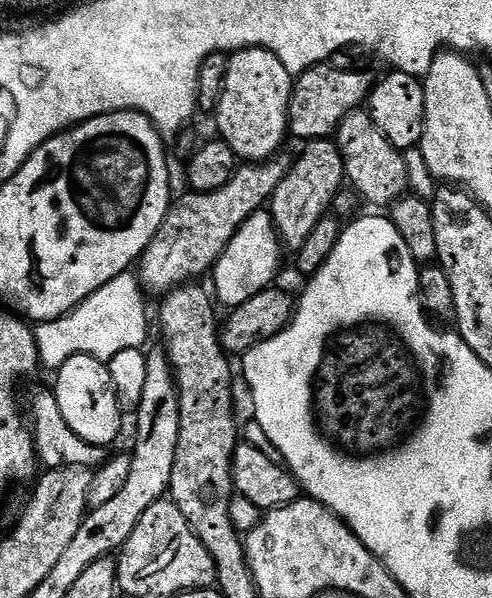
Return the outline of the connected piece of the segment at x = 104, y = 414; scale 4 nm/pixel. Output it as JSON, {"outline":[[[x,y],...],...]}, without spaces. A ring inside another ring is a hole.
{"outline":[[[79,354],[66,360],[66,364],[60,366],[55,378],[54,393],[58,408],[62,408],[62,416],[66,416],[66,424],[70,424],[70,428],[74,428],[74,432],[78,432],[82,440],[111,447],[112,441],[120,434],[122,411],[107,365],[91,358],[89,354]]]}

